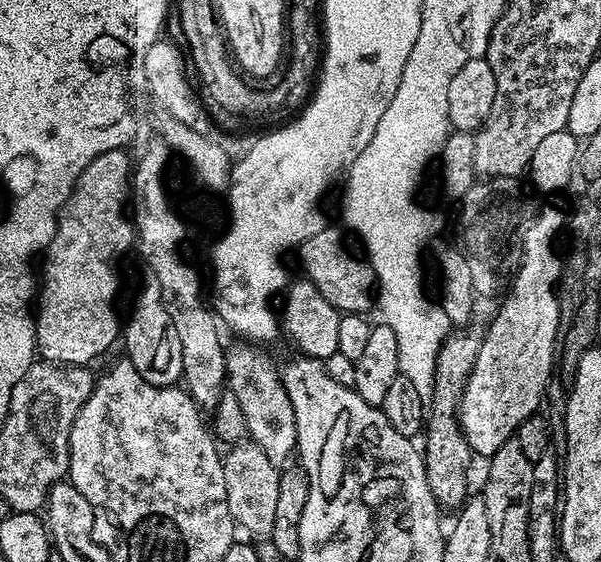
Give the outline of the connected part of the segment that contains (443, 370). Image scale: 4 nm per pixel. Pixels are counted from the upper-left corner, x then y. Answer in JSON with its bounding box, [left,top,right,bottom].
[423,331,481,507]

